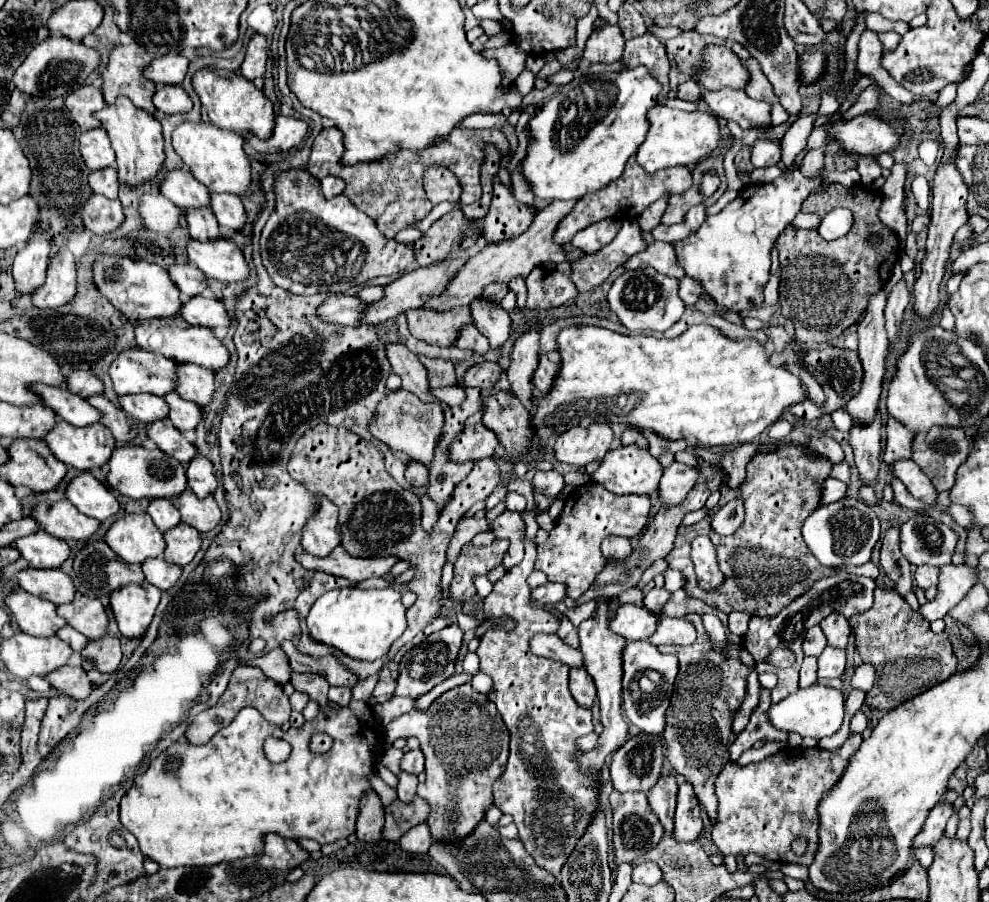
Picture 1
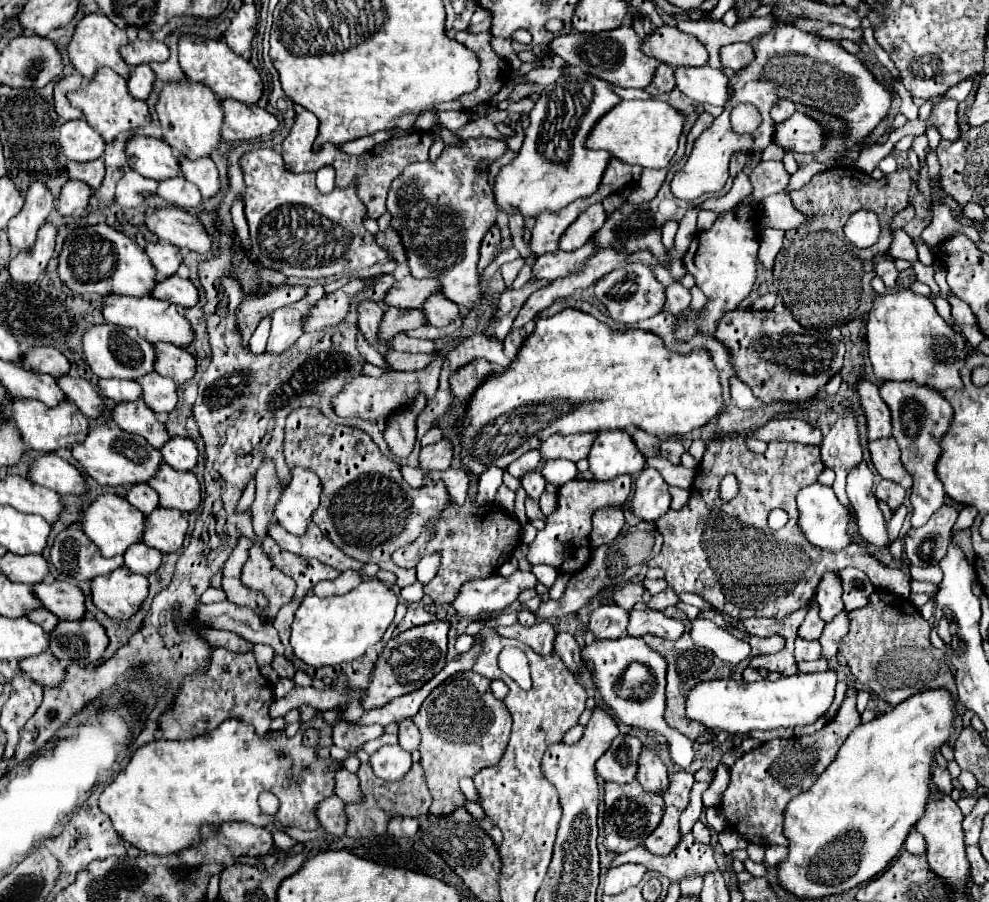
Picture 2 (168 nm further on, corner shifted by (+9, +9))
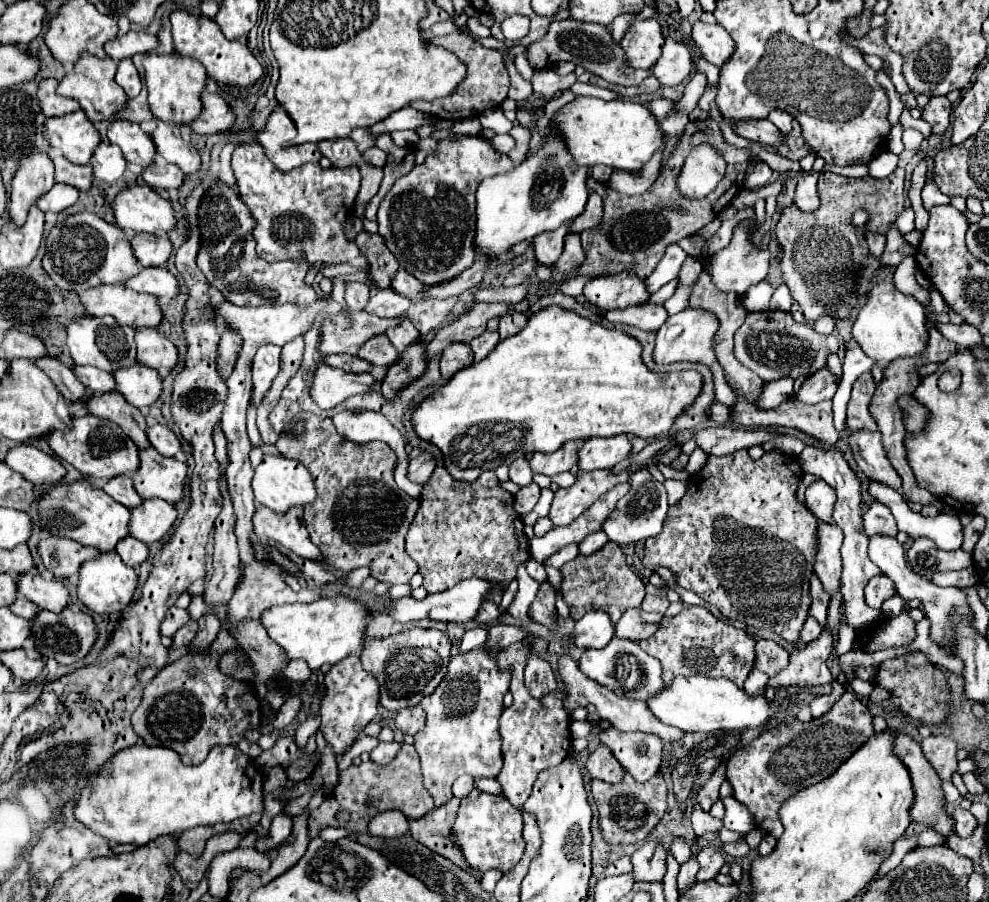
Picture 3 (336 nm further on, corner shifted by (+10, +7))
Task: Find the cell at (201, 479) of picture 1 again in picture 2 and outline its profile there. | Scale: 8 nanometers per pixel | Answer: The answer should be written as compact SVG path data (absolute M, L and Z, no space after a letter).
M172 436L170 442L164 444L162 448L162 456L164 456L164 462L170 464L172 468L180 472L192 472L198 462L198 448L190 438Z

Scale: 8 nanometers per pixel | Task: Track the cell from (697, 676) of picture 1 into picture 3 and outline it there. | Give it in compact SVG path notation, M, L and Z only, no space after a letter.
M685 606L677 616L665 616L659 630L639 644L649 656L655 656L661 662L663 682L671 682L677 674L701 674L707 678L727 676L735 682L739 680L739 686L743 686L755 660L755 638L745 630L725 624L713 616L709 608L701 606Z

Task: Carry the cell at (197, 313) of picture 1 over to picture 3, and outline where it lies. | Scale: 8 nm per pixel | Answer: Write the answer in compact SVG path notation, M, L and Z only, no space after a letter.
M151 266L151 268L141 268L139 274L131 276L129 280L125 280L125 286L129 286L135 292L145 292L145 294L153 294L153 296L167 296L167 298L175 298L177 296L177 288L179 282L175 280L175 276L161 268L161 266Z

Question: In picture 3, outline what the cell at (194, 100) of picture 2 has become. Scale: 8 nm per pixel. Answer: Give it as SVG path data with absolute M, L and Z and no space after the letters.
M177 52L171 54L145 54L145 86L149 90L149 106L151 112L163 122L173 122L177 126L189 124L201 114L201 92L205 88L205 68L201 62L181 56Z

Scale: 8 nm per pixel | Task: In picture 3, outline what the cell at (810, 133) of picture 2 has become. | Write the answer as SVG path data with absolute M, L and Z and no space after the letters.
M739 120L739 122L729 122L731 128L735 130L735 134L759 142L763 146L779 146L785 138L781 138L781 134L777 134L777 128L773 126L773 122L765 120Z

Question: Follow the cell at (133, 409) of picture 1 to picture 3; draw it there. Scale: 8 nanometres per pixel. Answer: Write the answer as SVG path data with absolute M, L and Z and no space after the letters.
M75 364L73 372L79 378L79 382L85 388L89 388L93 394L105 394L109 390L115 390L113 376L109 372L105 372L105 370L99 370L99 368L93 368L93 366Z

